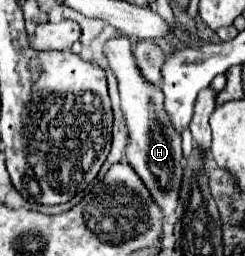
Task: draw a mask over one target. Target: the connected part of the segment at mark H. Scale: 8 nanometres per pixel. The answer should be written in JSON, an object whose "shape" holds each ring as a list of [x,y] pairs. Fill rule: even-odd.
{"shape":[[[119,36],[115,40],[109,40],[107,46],[105,46],[105,56],[111,64],[111,70],[115,72],[117,80],[119,80],[119,94],[121,94],[121,108],[123,108],[123,114],[125,114],[125,120],[127,120],[127,126],[129,126],[129,136],[131,136],[131,144],[127,148],[127,158],[129,158],[129,164],[131,168],[137,172],[137,176],[143,180],[145,188],[149,190],[153,202],[161,208],[163,212],[163,232],[161,232],[161,238],[165,238],[165,234],[171,234],[173,232],[173,226],[169,226],[169,216],[175,212],[177,204],[179,204],[179,186],[181,186],[181,178],[183,178],[183,172],[181,172],[181,136],[177,136],[177,132],[173,132],[173,128],[169,128],[169,120],[165,116],[165,110],[163,110],[163,96],[161,96],[161,90],[159,88],[153,88],[151,84],[145,84],[145,80],[139,76],[137,72],[137,64],[133,60],[133,54],[129,50],[129,38],[125,36]]]}

